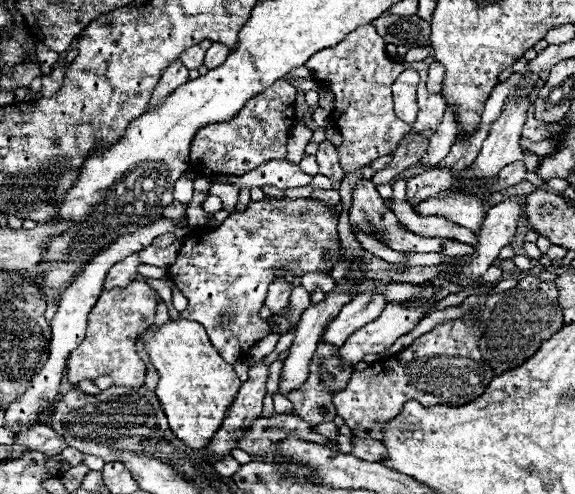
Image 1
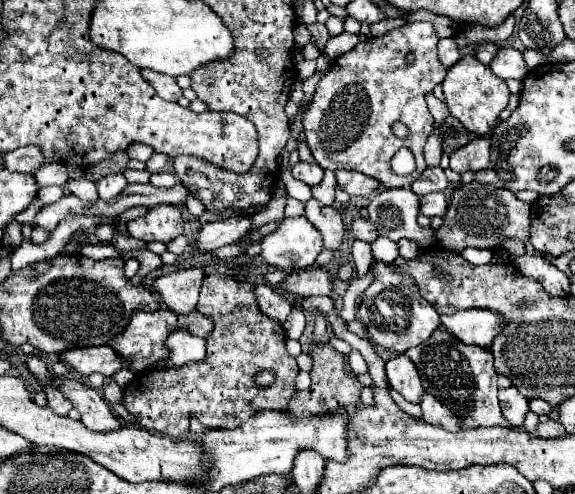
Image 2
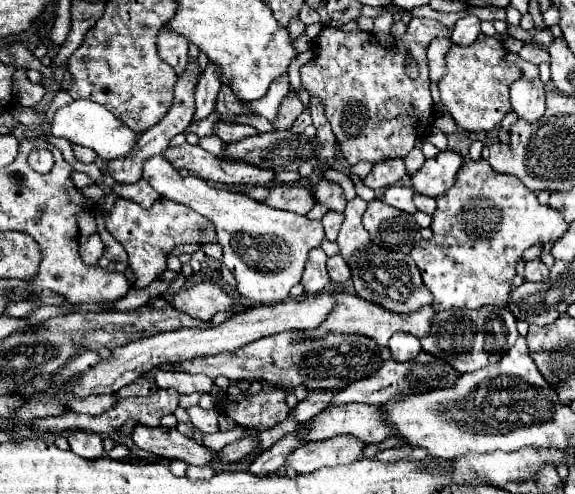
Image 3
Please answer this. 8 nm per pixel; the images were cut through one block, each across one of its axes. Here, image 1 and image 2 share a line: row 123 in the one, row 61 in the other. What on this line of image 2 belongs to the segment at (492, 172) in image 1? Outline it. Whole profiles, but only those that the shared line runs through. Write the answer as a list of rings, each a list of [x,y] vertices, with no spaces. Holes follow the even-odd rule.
[[[502,48],[502,52],[498,54],[498,58],[494,58],[490,70],[498,78],[502,78],[502,80],[510,80],[510,78],[524,80],[530,68],[526,66],[522,52],[514,50],[514,48]]]

